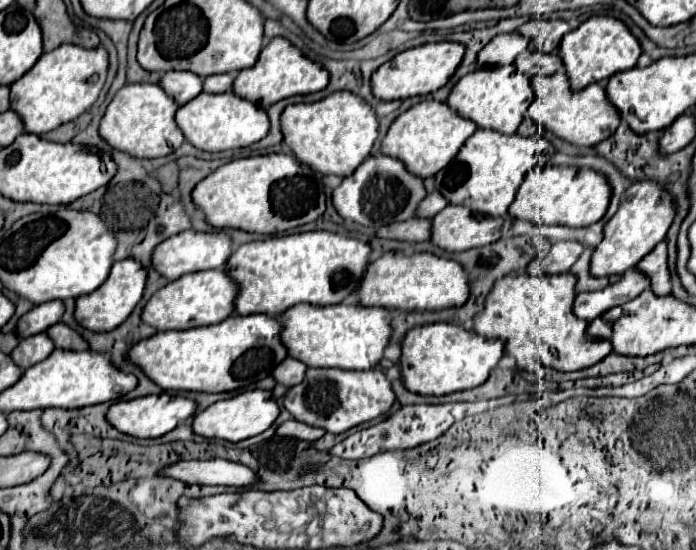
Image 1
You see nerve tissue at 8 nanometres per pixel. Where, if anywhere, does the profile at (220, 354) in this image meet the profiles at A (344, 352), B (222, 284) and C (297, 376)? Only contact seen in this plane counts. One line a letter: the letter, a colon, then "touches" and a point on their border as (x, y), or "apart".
A: touches (281, 335)
B: touches (199, 325)
C: touches (278, 365)

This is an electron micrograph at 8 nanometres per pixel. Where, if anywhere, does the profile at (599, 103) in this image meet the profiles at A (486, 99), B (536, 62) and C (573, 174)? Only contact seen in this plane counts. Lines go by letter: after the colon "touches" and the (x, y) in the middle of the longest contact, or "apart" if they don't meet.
A: touches (534, 98)
B: touches (546, 74)
C: apart

